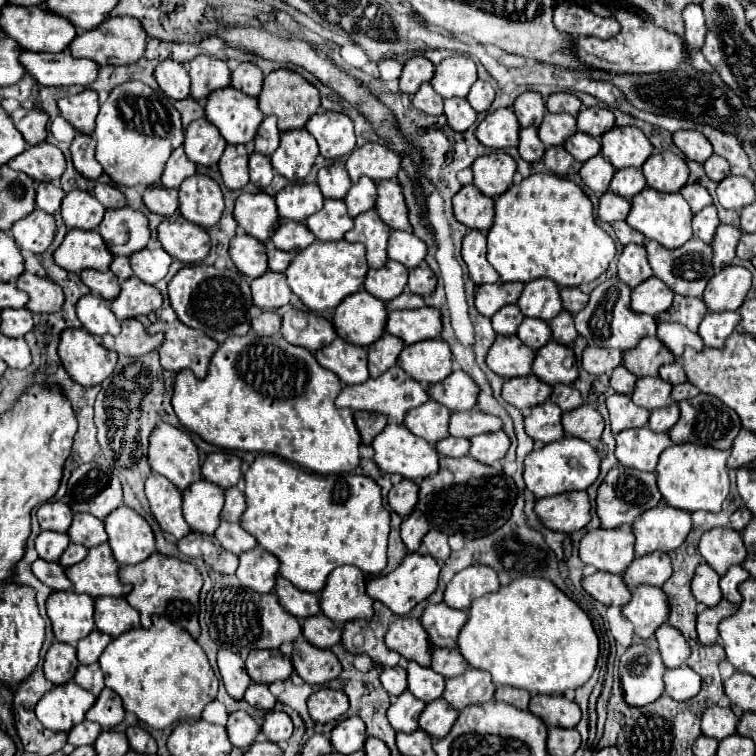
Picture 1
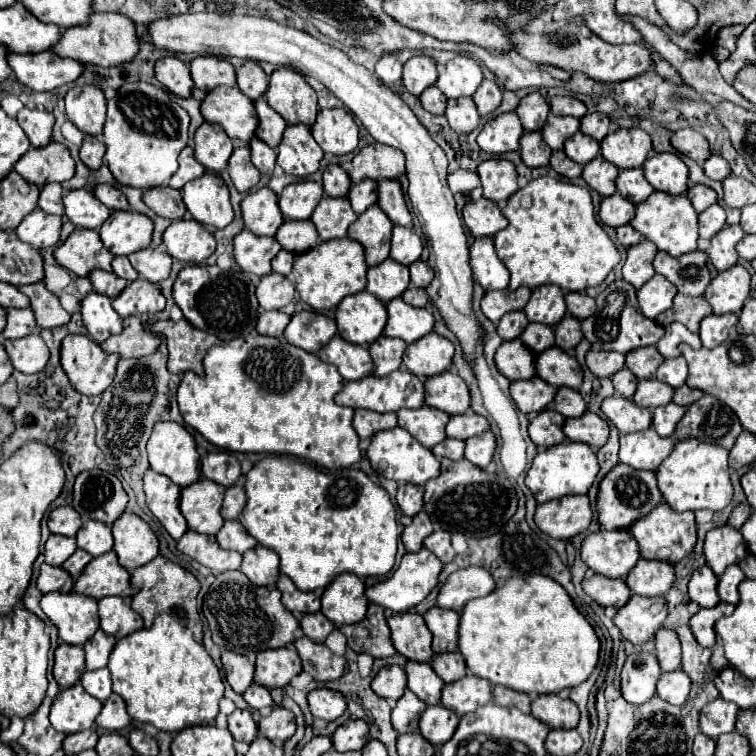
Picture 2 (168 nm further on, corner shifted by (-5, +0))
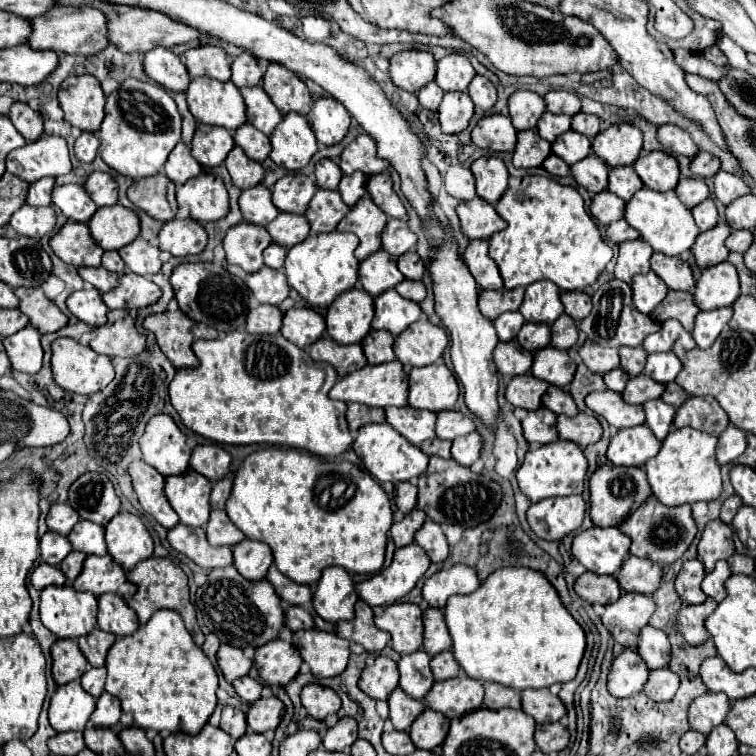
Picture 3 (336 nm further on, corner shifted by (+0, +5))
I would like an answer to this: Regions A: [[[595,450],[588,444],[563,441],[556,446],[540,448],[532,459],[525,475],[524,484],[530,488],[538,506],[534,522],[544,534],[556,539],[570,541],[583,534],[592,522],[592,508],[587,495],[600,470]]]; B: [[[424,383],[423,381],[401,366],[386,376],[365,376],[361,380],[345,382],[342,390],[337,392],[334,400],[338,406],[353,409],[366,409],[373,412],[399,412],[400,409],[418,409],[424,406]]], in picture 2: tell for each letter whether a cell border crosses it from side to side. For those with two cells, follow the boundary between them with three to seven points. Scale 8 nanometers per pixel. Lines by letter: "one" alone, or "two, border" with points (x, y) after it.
A: two, border (586, 495), (568, 494), (560, 498), (538, 503)
B: one

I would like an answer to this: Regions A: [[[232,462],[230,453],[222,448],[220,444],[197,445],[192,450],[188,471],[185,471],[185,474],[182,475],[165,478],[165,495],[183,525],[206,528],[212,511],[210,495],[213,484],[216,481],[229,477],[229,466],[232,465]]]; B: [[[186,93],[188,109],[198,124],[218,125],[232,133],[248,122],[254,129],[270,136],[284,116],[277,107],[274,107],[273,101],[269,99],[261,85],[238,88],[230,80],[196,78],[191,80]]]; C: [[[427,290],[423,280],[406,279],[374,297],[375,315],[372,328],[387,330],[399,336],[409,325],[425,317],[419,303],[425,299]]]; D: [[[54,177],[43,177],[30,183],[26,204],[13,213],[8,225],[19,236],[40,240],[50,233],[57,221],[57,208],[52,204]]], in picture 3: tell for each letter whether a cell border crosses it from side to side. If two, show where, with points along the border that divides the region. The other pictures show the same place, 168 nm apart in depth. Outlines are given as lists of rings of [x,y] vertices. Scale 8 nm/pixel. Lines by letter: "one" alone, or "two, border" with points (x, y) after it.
A: two, border (189, 468), (197, 470), (213, 482)
B: two, border (240, 88), (239, 92), (246, 106), (247, 121)
C: two, border (394, 287), (403, 296), (418, 303)
D: two, border (25, 204), (30, 206), (52, 205)

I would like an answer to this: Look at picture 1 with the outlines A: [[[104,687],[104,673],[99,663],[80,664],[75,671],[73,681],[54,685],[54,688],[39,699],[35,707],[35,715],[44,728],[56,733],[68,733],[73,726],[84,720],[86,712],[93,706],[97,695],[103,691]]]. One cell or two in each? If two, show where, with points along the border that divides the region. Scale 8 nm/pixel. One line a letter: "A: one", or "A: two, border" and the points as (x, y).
A: two, border (73, 681), (85, 689), (96, 696)

